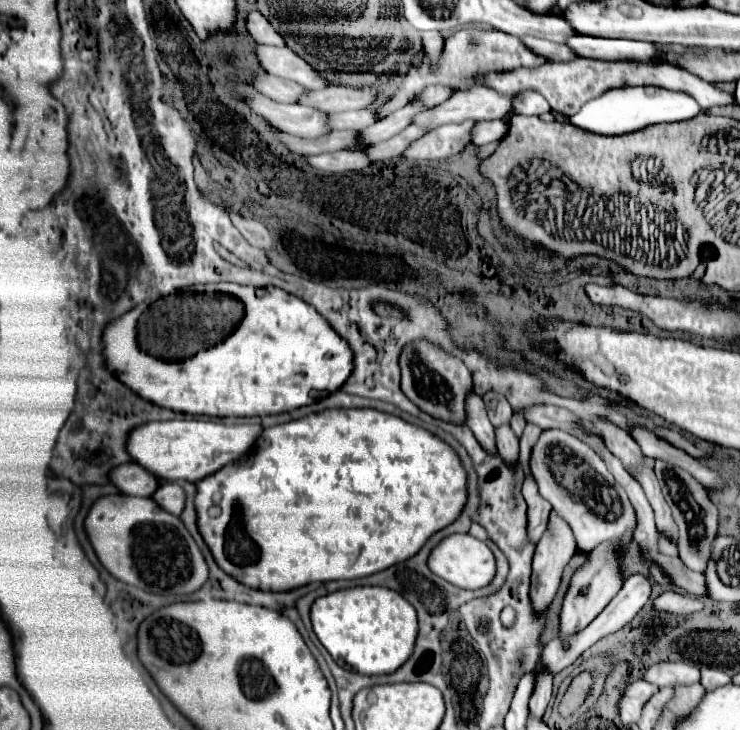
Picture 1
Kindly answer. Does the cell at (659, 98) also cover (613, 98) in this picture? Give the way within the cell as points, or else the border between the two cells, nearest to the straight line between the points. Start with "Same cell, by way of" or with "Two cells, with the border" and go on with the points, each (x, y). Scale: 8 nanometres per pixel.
Same cell, by way of (636, 103)

